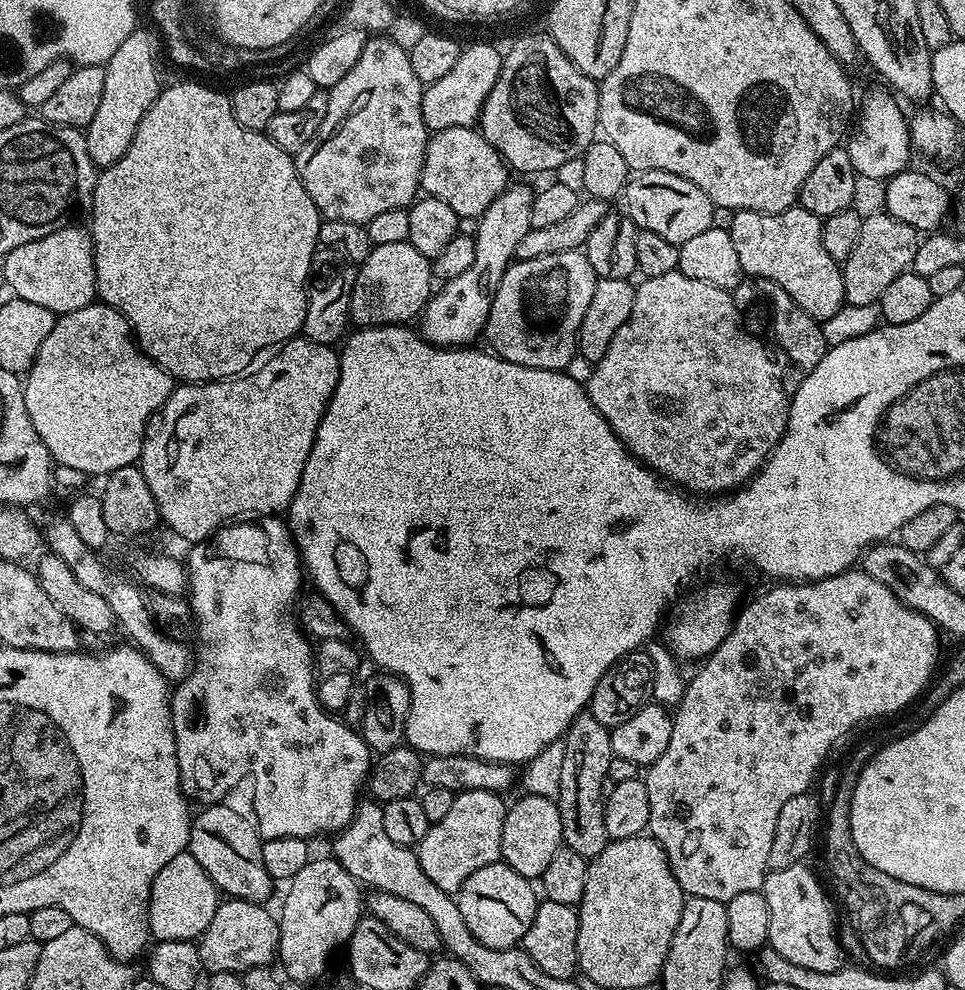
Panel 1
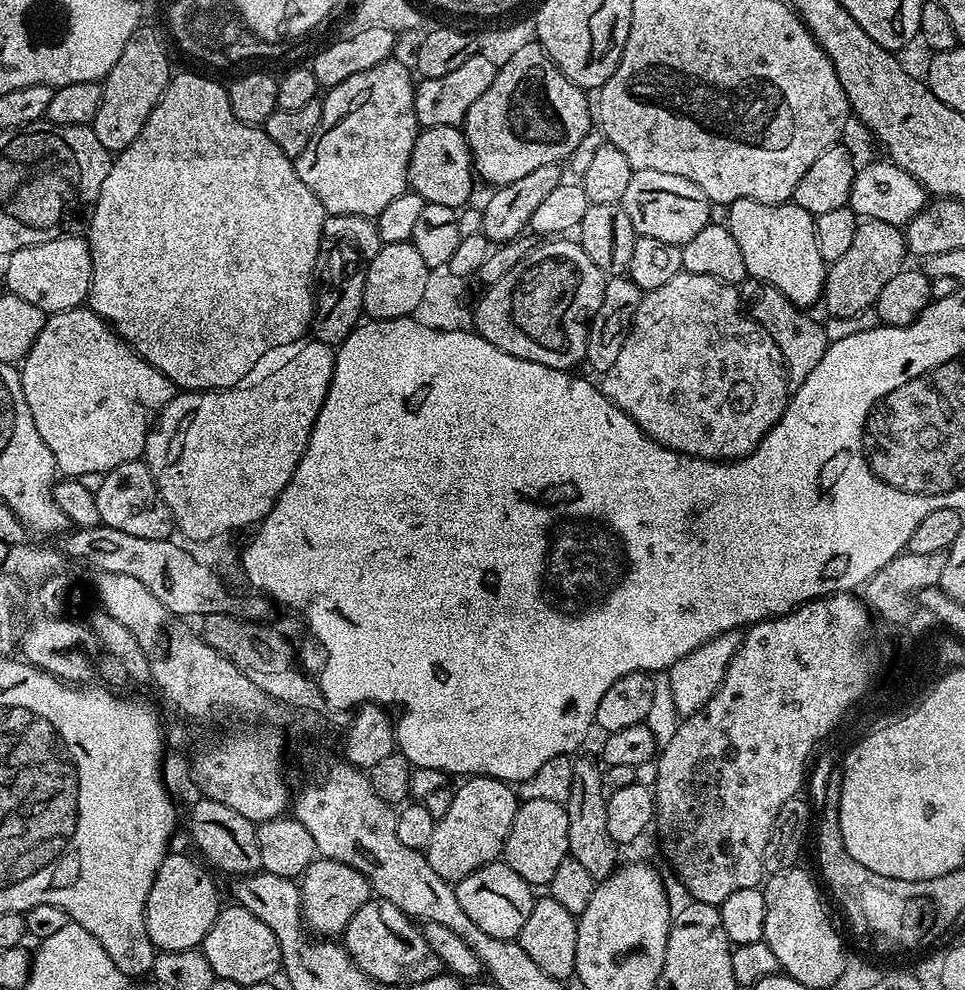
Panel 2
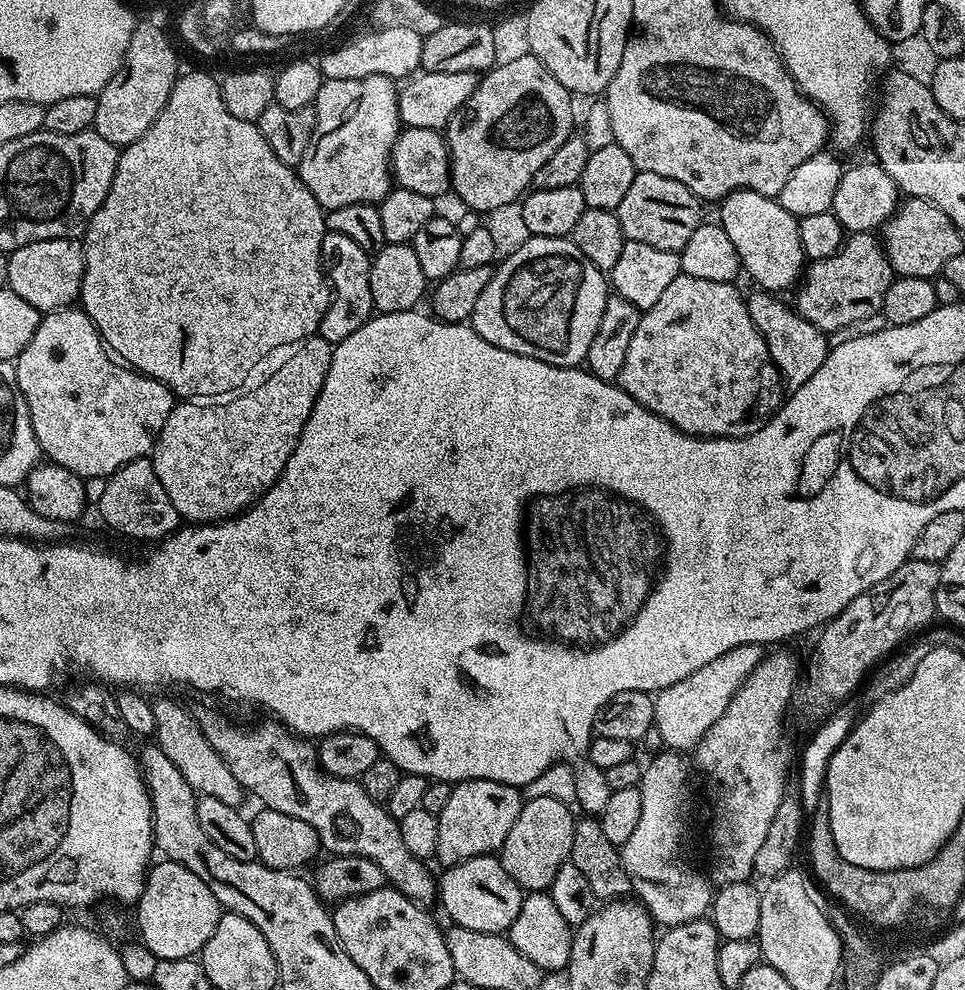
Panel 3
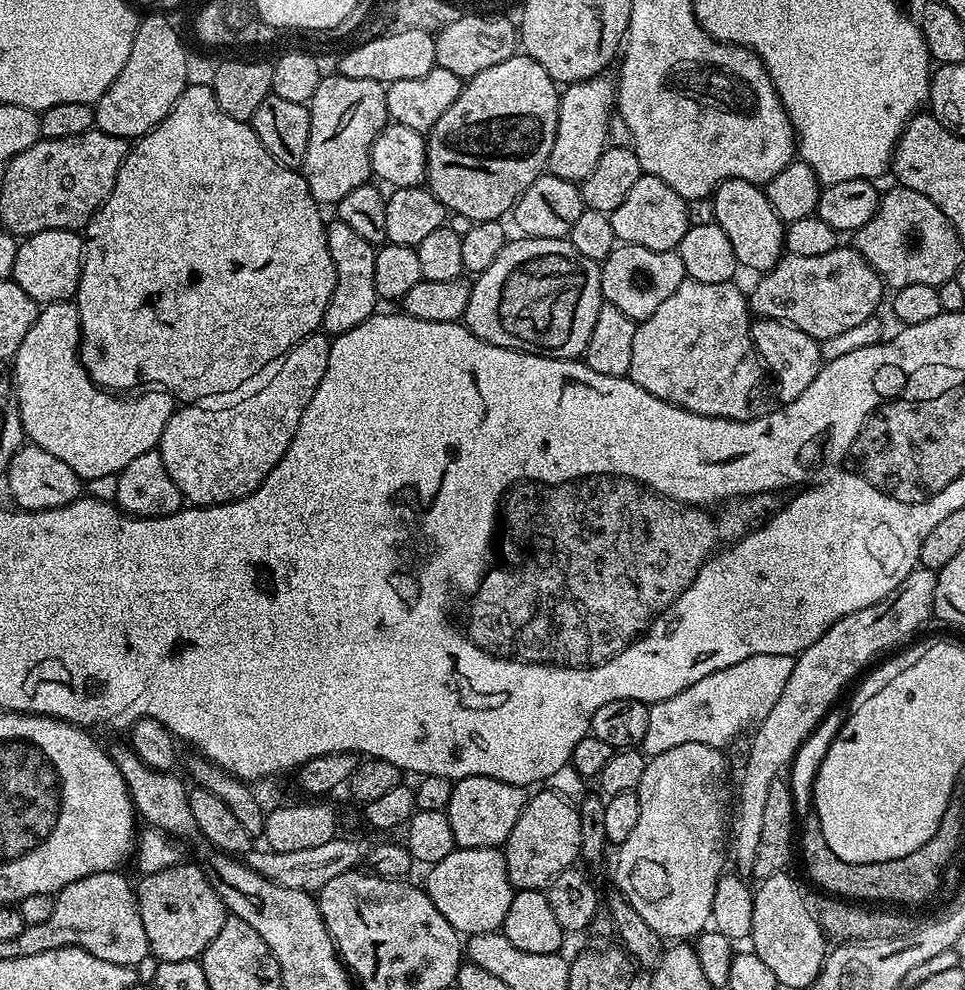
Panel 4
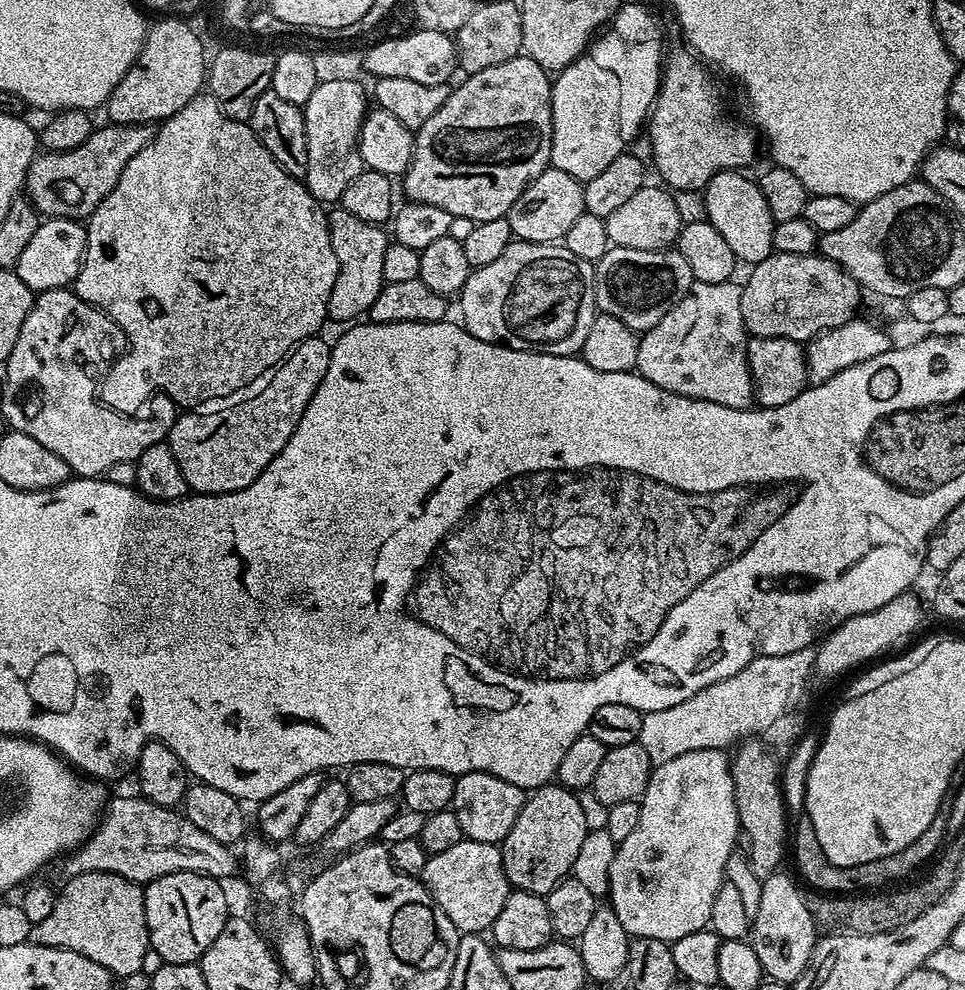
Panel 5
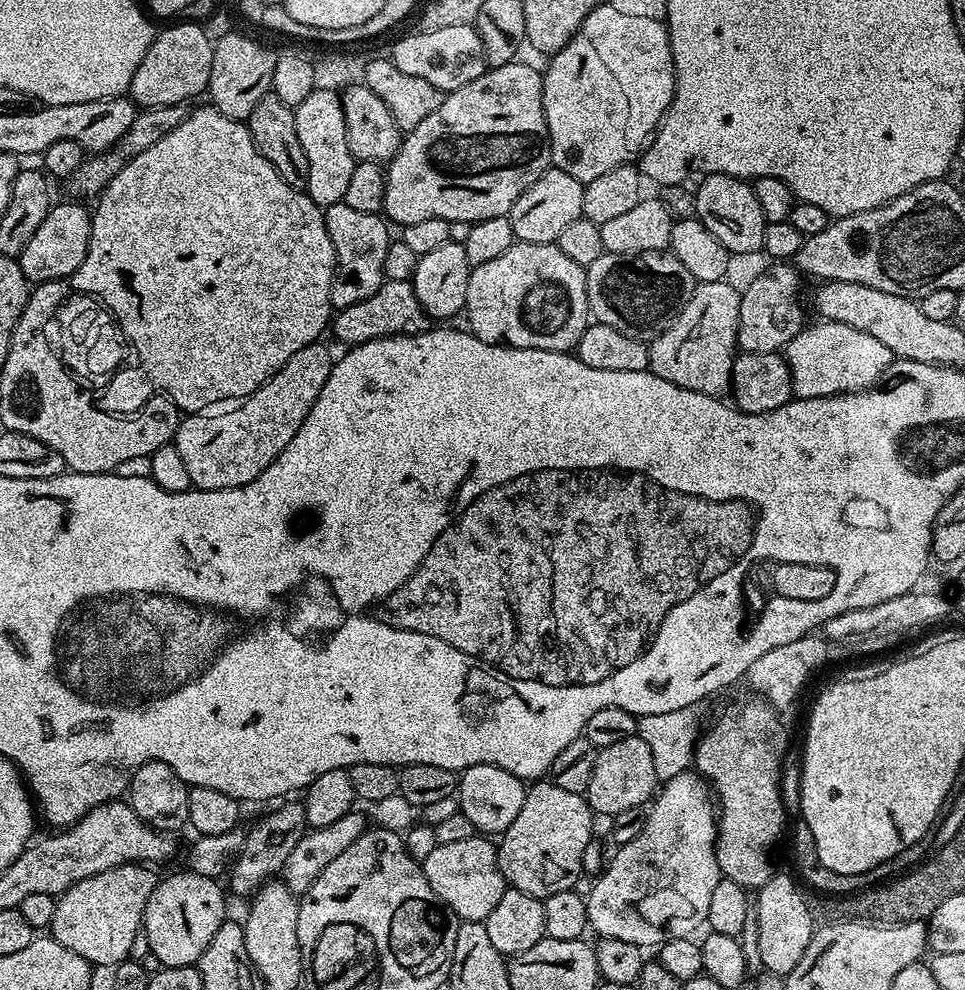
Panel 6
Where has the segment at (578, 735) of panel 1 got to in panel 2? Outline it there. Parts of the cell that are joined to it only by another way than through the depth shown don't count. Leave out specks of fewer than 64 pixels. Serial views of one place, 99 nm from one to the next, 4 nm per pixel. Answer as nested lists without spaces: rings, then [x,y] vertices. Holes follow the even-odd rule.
[[[573,759],[573,781],[566,807],[570,822],[570,838],[568,839],[568,855],[581,864],[590,878],[597,882],[605,880],[610,873],[616,871],[618,846],[614,838],[610,838],[610,830],[606,826],[606,785],[602,779],[602,768],[592,760]]]

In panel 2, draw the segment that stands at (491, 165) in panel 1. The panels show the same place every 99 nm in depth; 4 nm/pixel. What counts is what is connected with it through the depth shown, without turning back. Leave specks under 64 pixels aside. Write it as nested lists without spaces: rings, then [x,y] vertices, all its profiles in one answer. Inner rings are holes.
[[[457,126],[425,128],[417,135],[410,154],[408,183],[411,191],[419,194],[425,204],[450,206],[461,209],[469,203],[474,181],[472,151],[464,140],[464,133]]]

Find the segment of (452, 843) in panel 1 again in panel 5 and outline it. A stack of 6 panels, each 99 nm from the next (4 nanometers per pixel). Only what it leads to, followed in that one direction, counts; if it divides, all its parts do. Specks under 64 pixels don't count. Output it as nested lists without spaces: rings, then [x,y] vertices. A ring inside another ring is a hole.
[[[468,772],[465,776],[456,777],[454,798],[452,799],[450,810],[458,818],[458,826],[462,826],[467,839],[474,842],[499,845],[506,838],[506,834],[510,834],[510,826],[514,826],[514,822],[522,810],[525,799],[525,789],[514,786],[511,778],[505,778],[503,775],[495,776],[489,772]]]

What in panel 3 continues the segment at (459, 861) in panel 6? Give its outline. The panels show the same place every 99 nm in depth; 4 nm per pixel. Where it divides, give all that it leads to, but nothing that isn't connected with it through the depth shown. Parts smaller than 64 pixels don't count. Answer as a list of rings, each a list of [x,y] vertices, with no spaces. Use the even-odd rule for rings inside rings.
[[[495,855],[475,856],[461,864],[445,867],[443,871],[438,876],[438,904],[444,907],[455,927],[507,933],[514,918],[518,918],[518,910],[522,910],[526,893],[510,874],[506,874]]]

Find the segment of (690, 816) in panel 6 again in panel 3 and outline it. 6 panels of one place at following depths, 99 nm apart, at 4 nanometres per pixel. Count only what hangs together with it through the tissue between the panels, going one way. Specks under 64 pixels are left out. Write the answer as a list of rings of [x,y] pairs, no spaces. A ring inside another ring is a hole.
[[[661,750],[651,757],[652,761],[649,764],[645,763],[643,765],[640,774],[640,786],[639,790],[642,794],[642,814],[638,817],[638,827],[634,829],[634,834],[630,834],[630,838],[626,838],[626,842],[620,848],[620,857],[622,858],[622,866],[626,870],[626,874],[630,878],[632,883],[632,892],[634,893],[635,899],[639,903],[644,905],[644,908],[648,912],[648,915],[652,917],[653,921],[660,926],[671,926],[673,924],[685,924],[691,920],[701,919],[711,909],[712,898],[714,895],[714,888],[711,883],[706,879],[705,873],[700,872],[696,868],[691,868],[688,865],[688,860],[684,857],[684,848],[680,843],[684,840],[684,807],[688,804],[688,768],[684,765],[684,760],[679,751],[676,750]]]

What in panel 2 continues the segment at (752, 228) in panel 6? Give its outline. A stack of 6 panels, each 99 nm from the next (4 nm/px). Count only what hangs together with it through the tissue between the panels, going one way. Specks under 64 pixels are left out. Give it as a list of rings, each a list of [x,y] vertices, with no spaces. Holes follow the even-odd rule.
[[[742,198],[728,205],[727,225],[730,234],[734,234],[734,242],[742,249],[742,259],[746,261],[746,270],[754,280],[765,280],[774,285],[790,302],[802,309],[811,309],[811,304],[819,305],[824,295],[824,279],[828,276],[828,268],[822,254],[818,254],[818,238],[816,237],[816,217],[811,216],[802,206],[793,204],[763,204],[750,198]]]

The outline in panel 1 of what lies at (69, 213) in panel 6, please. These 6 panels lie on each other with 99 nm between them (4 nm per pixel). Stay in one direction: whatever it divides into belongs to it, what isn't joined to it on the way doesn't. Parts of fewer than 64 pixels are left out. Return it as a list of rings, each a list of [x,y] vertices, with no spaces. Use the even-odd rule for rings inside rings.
[[[69,226],[66,228],[59,228],[54,230],[54,234],[46,234],[46,238],[38,238],[34,242],[26,242],[26,246],[18,246],[18,250],[10,250],[8,256],[3,257],[2,264],[4,264],[4,280],[12,287],[11,295],[18,300],[25,300],[26,302],[34,302],[38,306],[46,306],[46,310],[50,310],[54,314],[63,314],[66,312],[73,312],[74,310],[82,310],[82,306],[93,303],[97,299],[96,294],[96,267],[94,266],[94,254],[92,253],[92,237],[87,231],[84,232],[77,226]]]

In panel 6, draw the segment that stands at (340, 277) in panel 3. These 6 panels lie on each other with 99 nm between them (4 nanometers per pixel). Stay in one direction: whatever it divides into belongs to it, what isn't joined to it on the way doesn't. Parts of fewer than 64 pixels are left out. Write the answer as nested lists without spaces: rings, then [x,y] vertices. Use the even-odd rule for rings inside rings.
[[[330,204],[323,209],[326,230],[336,255],[336,276],[332,279],[332,306],[339,310],[362,302],[384,284],[384,263],[390,243],[390,224],[383,215],[366,214],[345,204]]]

